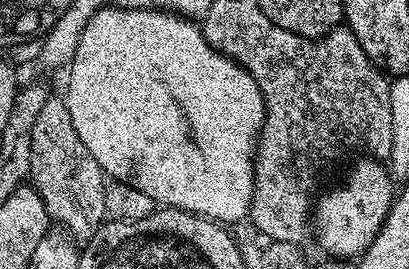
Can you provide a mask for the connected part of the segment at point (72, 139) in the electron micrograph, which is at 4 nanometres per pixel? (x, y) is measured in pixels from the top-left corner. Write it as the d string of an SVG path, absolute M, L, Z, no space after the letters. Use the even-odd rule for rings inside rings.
M50 96L34 120L30 140L30 185L38 192L49 219L63 228L77 243L87 243L96 235L96 229L105 221L104 187L106 175L98 160L90 156L86 144L74 132L70 108L63 97Z

